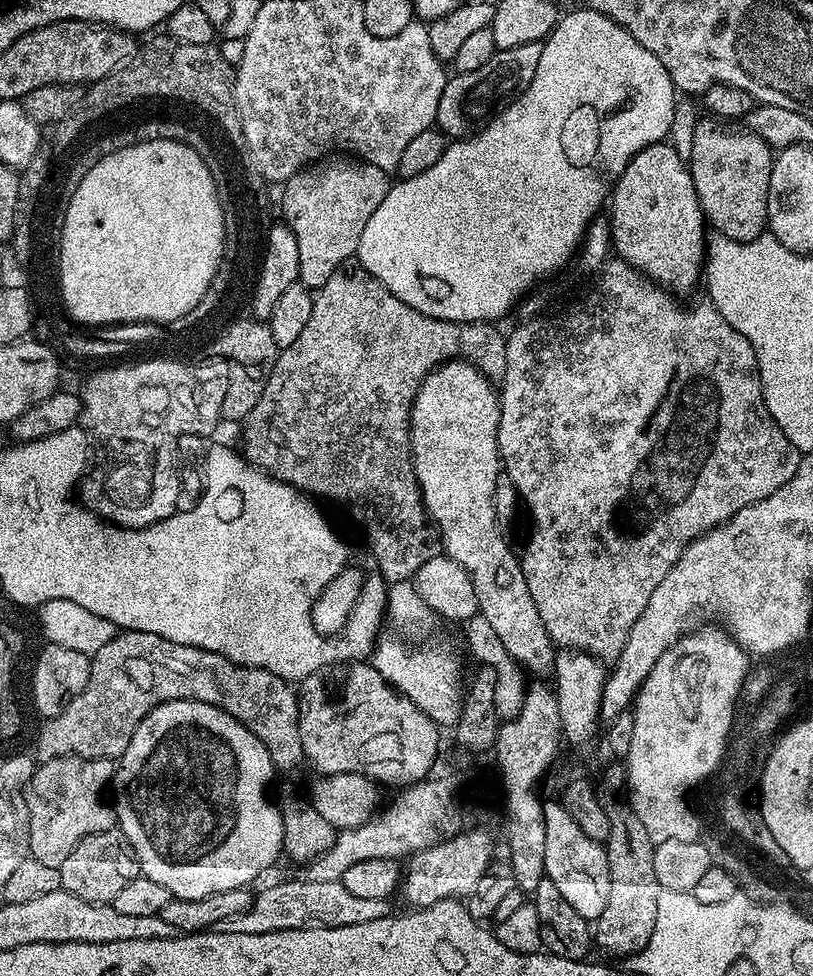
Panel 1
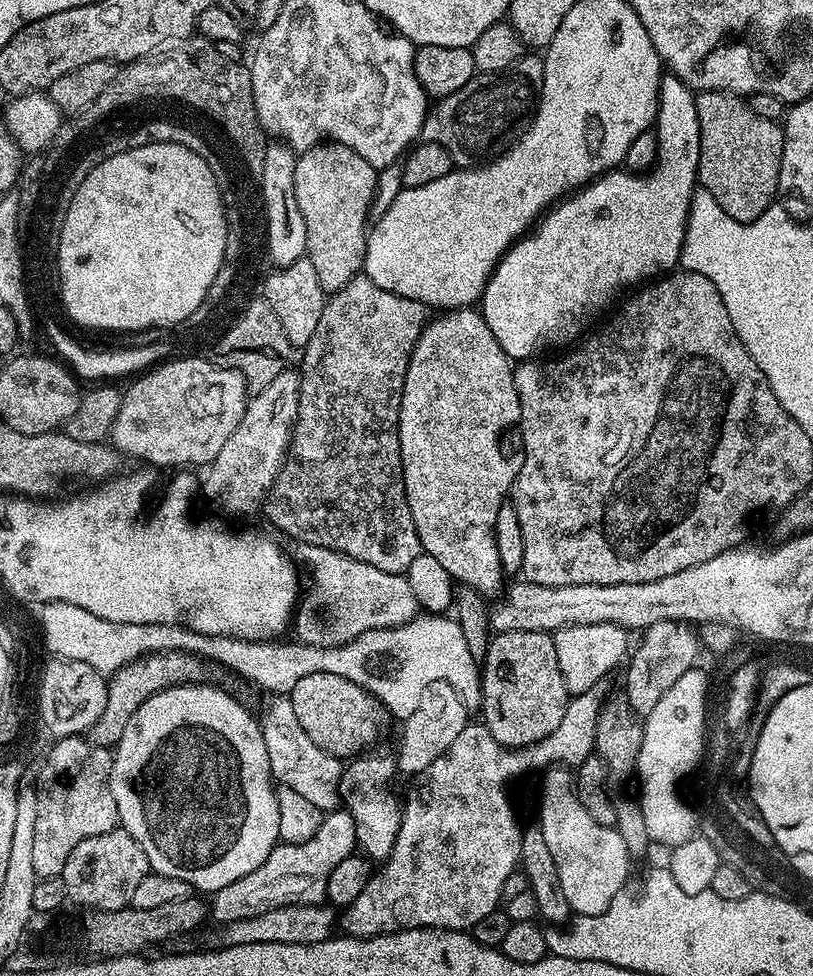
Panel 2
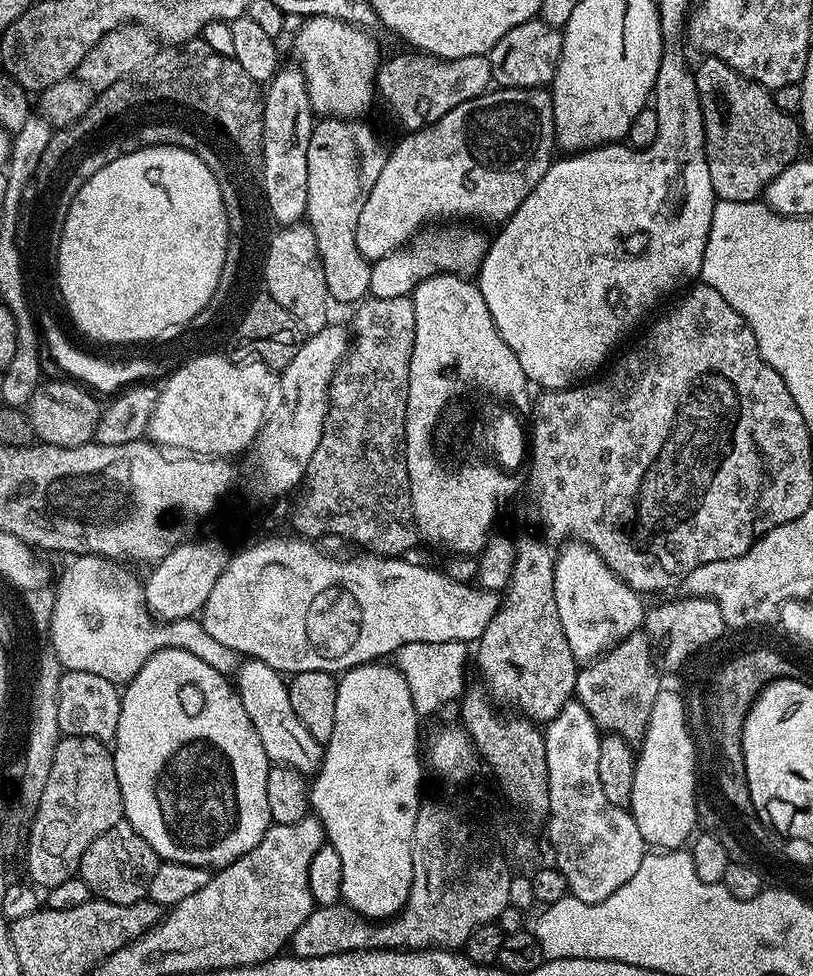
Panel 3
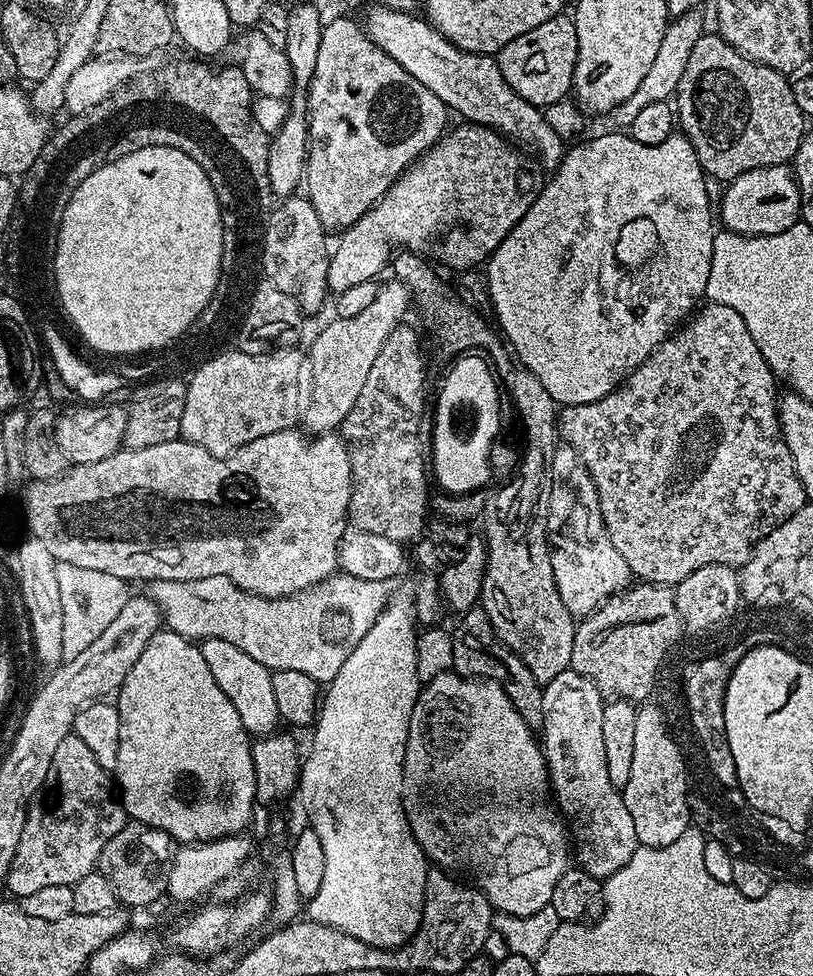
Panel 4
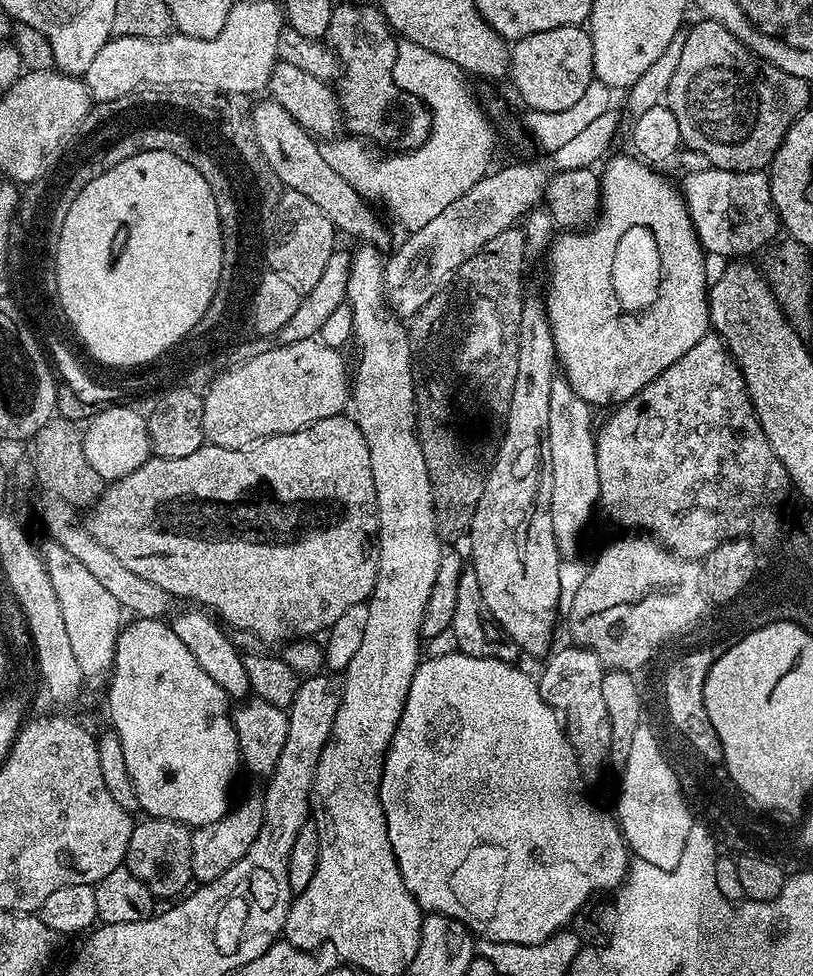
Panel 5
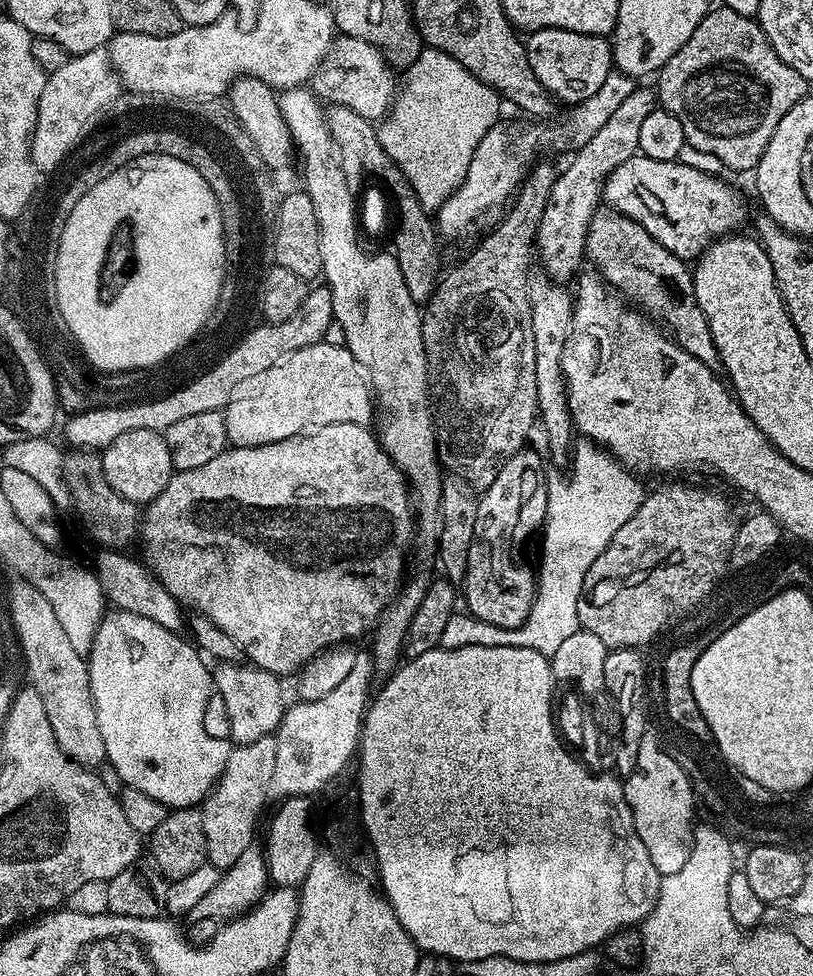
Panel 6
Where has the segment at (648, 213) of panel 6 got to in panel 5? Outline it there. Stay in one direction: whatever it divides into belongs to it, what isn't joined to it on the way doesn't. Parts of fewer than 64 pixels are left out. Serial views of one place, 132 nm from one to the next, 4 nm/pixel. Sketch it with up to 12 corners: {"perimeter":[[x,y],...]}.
{"perimeter":[[763,171],[682,183],[705,253],[748,258],[781,231]]}

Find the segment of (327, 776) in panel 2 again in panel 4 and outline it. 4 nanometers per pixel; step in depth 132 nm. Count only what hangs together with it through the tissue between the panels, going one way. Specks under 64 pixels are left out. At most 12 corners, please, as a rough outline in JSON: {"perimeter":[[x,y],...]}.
{"perimeter":[[222,638],[199,641],[249,737],[281,718],[272,672]]}

